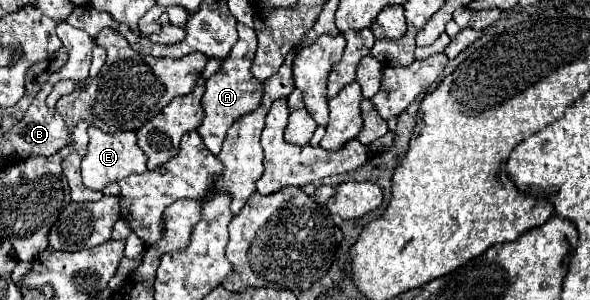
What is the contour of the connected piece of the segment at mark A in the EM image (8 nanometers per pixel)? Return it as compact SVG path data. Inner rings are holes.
M238 23L238 36L238 43L232 47L232 51L230 51L228 59L224 61L222 69L206 81L206 91L204 91L202 101L200 101L200 105L204 109L204 121L198 127L198 135L202 137L204 145L214 155L220 153L222 141L224 141L230 125L238 117L254 111L254 107L258 107L258 103L262 99L262 83L258 79L254 79L254 75L250 71L258 45L256 33L254 33L254 29Z

